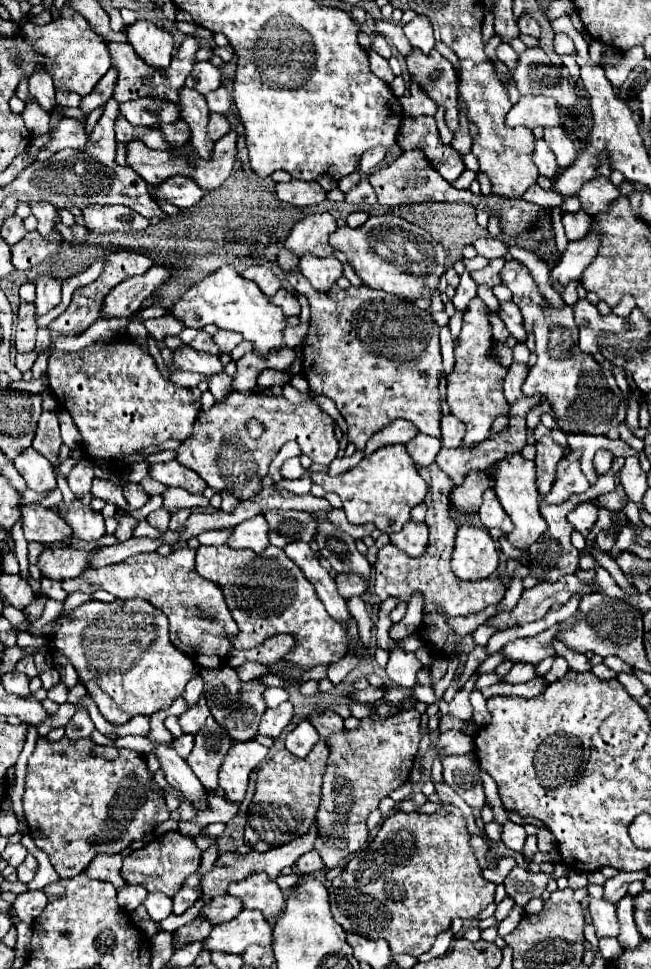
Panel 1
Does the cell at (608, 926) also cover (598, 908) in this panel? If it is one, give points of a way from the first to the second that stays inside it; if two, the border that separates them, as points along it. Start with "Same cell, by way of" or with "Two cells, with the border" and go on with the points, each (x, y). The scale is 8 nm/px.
Same cell, by way of (604, 917)

